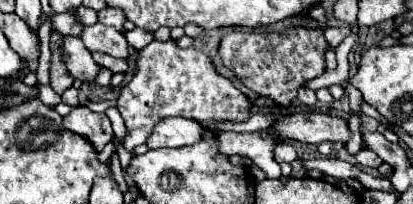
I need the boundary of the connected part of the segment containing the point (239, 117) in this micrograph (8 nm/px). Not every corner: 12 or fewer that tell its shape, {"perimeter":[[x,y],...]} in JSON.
{"perimeter":[[174,39],[138,51],[118,111],[130,153],[164,117],[248,121],[250,99]]}

